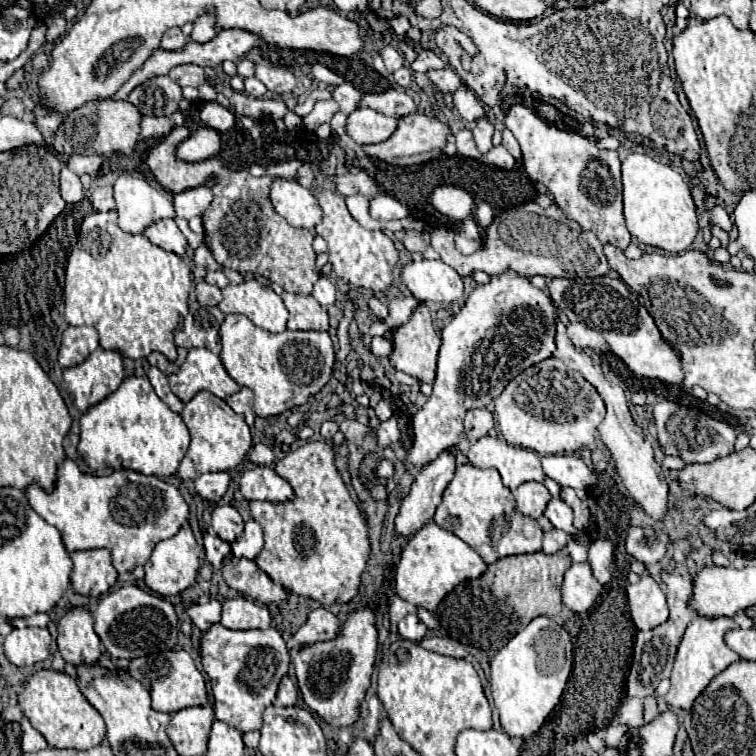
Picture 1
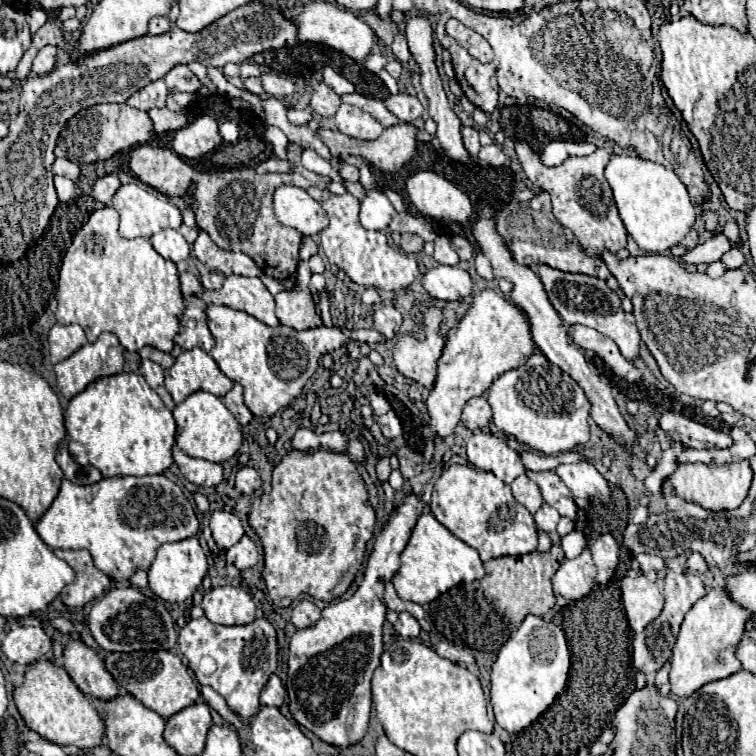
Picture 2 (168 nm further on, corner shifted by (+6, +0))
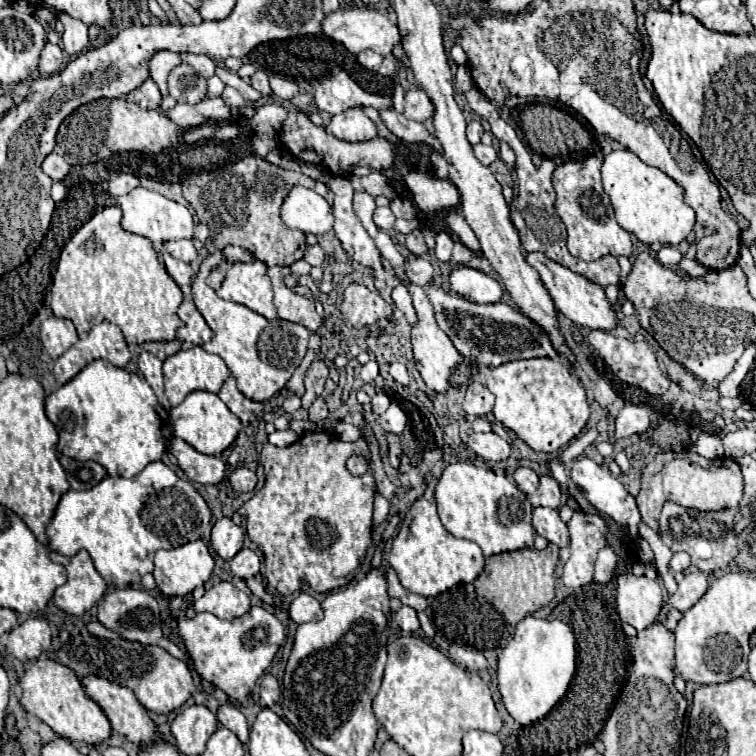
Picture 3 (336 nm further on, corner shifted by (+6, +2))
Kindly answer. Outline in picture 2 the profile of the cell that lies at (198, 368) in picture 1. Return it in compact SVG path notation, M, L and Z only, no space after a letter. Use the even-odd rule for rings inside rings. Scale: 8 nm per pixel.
M200 347L182 351L176 363L164 371L166 389L174 403L182 403L194 391L208 391L216 397L224 397L232 389L232 381L218 369L216 361Z

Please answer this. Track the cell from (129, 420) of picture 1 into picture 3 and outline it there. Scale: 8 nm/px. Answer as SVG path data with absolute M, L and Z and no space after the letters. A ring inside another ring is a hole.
M106 359L88 363L66 385L46 395L44 409L60 437L56 445L58 453L78 461L92 459L112 477L134 477L148 463L160 461L172 435L170 415L156 401L146 379L128 373Z

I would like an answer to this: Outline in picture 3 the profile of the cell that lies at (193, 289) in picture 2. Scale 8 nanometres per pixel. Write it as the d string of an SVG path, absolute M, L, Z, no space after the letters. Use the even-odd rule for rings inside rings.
M158 253L158 257L160 257L160 261L164 263L168 275L170 275L180 287L192 283L192 275L194 275L194 271L192 271L192 267L190 267L188 263L182 263L182 261L174 259L174 257L168 255L168 253Z

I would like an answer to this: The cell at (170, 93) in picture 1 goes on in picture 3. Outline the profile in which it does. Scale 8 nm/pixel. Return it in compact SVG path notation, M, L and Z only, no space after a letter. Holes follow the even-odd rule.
M146 79L140 87L136 87L134 91L130 91L126 95L126 101L136 103L142 109L158 109L160 107L160 99L162 99L160 89L152 79Z

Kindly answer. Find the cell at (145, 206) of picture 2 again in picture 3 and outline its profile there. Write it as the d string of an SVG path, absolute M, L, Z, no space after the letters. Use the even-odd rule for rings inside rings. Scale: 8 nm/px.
M136 187L130 193L116 197L116 201L118 201L120 209L124 211L122 227L128 233L142 235L142 237L150 239L152 243L164 243L164 241L176 241L176 239L194 239L192 213L184 205L180 205L180 203L176 203L176 201L156 193L156 191Z

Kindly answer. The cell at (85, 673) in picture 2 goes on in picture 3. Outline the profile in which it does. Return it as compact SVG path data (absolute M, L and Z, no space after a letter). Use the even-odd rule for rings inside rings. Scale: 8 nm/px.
M100 677L82 679L82 685L84 685L86 695L92 697L104 709L104 713L108 715L108 719L112 723L112 729L116 733L120 733L122 737L126 737L128 741L132 741L136 745L152 745L154 743L154 737L158 733L158 727L150 719L146 707L136 699L136 695L128 687L120 687L118 683L112 683L108 679L100 679Z

